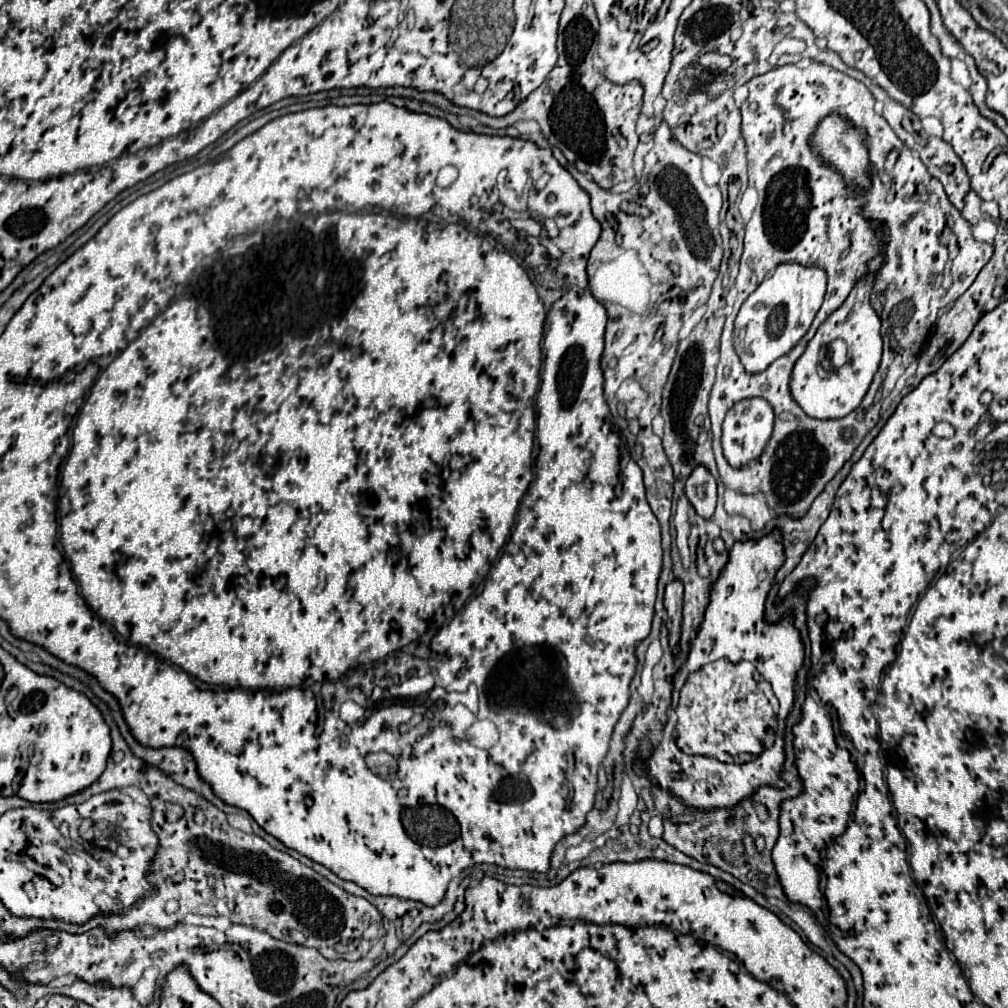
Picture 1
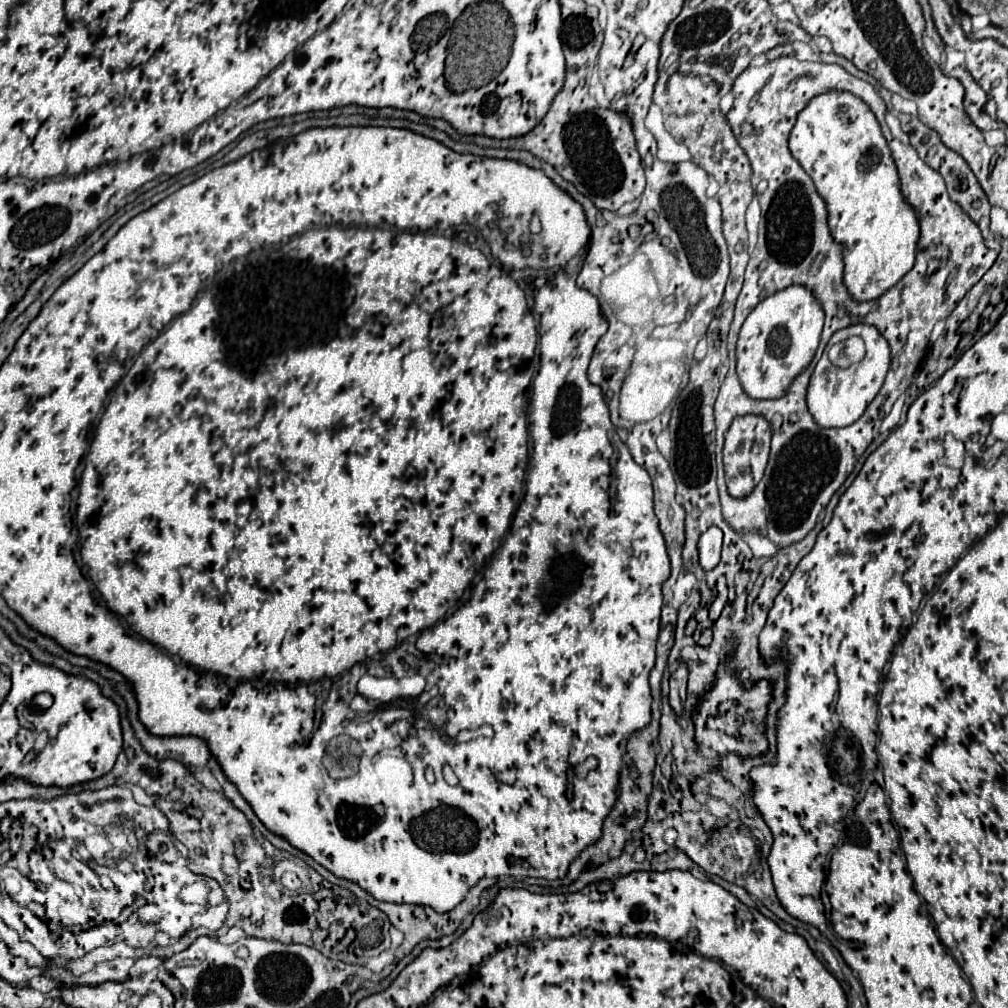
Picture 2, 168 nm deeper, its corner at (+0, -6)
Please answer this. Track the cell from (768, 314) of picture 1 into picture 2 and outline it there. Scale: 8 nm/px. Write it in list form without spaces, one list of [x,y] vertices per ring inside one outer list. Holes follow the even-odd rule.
[[[789,286],[769,298],[765,298],[745,320],[739,342],[737,342],[737,374],[741,380],[741,386],[749,398],[757,400],[773,400],[783,398],[793,382],[813,360],[815,350],[821,340],[823,330],[823,310],[821,304],[813,298],[813,294],[805,286]]]

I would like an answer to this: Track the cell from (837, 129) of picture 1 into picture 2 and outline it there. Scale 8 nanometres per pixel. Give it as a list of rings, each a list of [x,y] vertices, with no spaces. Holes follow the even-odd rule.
[[[827,90],[825,94],[811,98],[805,110],[797,114],[797,122],[789,136],[789,150],[801,168],[811,174],[819,196],[827,204],[831,236],[837,244],[843,244],[843,284],[847,292],[859,302],[879,298],[913,268],[919,238],[919,218],[913,206],[909,206],[907,198],[901,194],[897,166],[875,114],[855,94]]]

